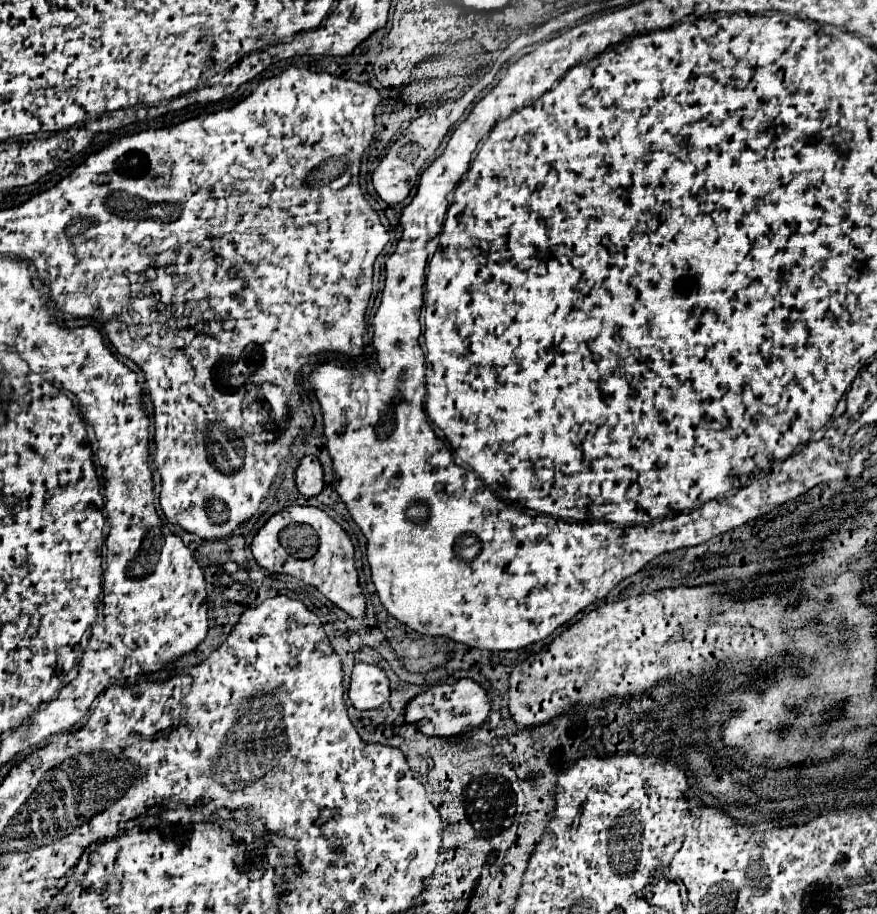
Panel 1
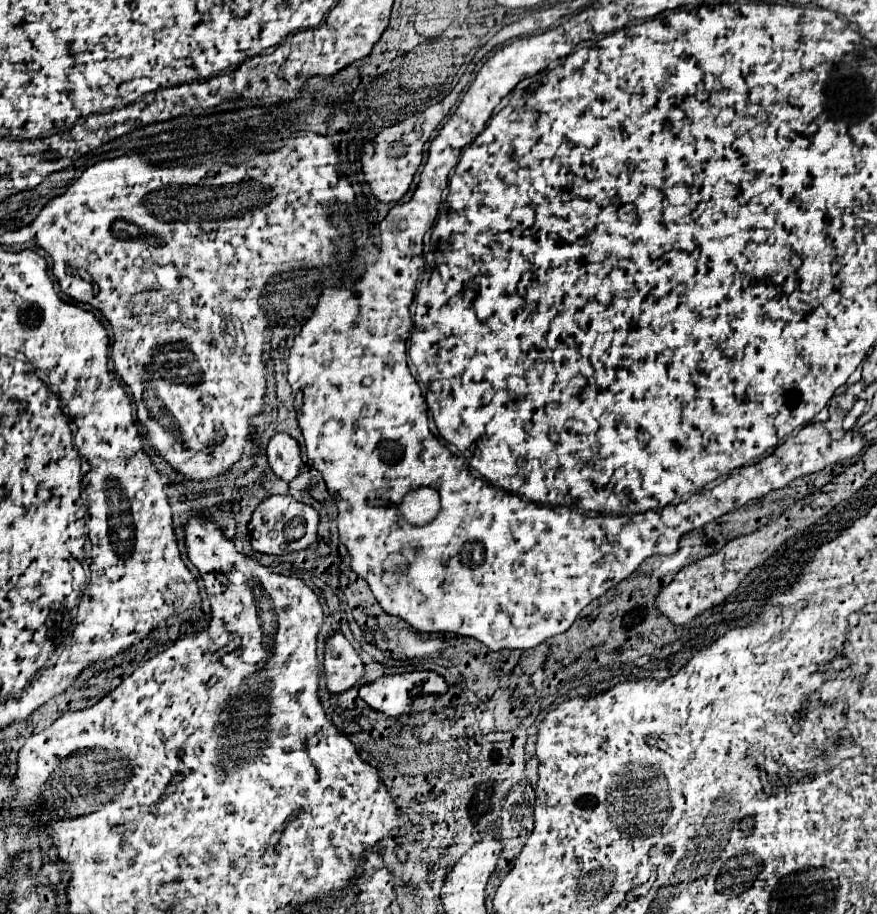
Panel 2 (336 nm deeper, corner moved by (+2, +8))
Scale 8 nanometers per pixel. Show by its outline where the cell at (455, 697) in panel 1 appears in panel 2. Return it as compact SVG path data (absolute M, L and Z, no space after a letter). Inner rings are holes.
M413 671L399 675L385 675L359 687L359 697L389 717L411 711L411 699L419 695L443 695L447 683L433 671Z

